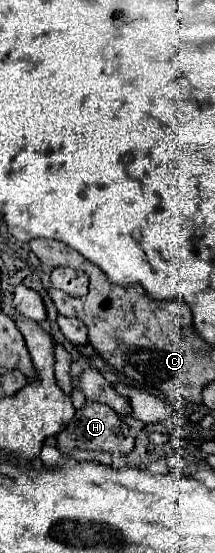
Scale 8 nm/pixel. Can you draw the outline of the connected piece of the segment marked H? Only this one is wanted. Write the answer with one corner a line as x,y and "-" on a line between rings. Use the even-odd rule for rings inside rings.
86,401
80,409
76,409
74,419
68,423
68,427
58,435
56,449
60,453
70,453
72,449
86,449
86,451
120,451
122,455
130,453
134,449
134,437
130,433
130,427
120,419
114,409
110,409
104,403

